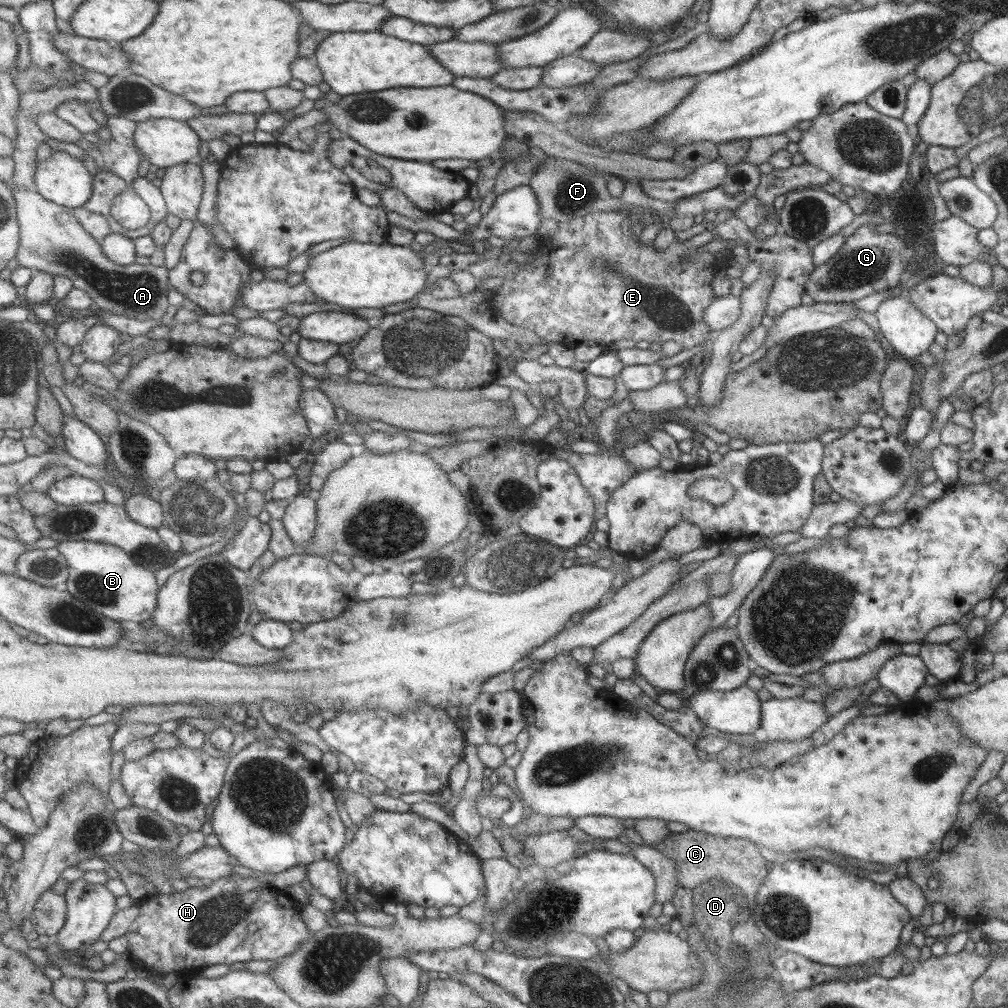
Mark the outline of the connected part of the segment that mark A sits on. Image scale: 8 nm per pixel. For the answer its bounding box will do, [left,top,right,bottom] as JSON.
[12,186,169,321]

